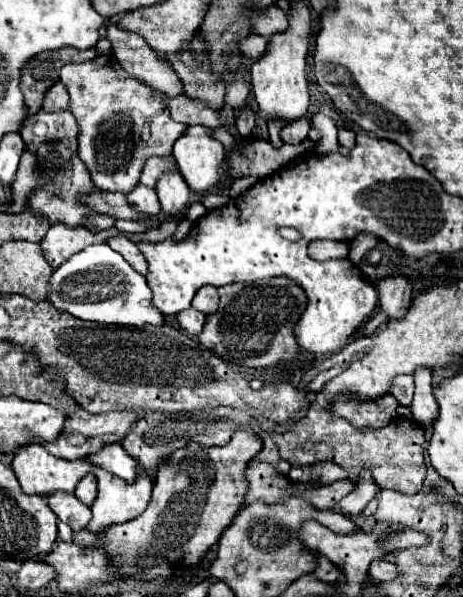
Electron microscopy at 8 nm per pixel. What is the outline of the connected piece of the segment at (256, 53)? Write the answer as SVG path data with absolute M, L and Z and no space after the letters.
M250 34L250 36L246 36L246 40L242 44L242 54L248 56L248 58L252 58L252 60L258 60L264 54L266 44L268 44L268 40L264 36Z

